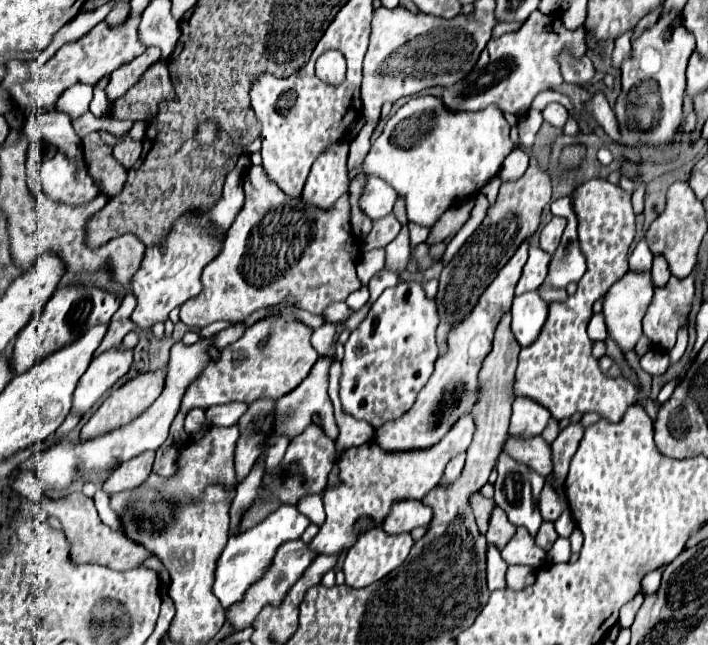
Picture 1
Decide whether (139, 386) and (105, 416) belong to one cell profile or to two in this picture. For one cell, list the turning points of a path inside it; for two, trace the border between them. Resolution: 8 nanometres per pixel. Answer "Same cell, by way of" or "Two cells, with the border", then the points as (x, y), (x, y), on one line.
Same cell, by way of (122, 404)

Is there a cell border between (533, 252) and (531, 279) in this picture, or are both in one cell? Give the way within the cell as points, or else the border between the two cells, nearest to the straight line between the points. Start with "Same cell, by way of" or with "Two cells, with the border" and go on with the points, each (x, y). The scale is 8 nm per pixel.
Same cell, by way of (529, 276)

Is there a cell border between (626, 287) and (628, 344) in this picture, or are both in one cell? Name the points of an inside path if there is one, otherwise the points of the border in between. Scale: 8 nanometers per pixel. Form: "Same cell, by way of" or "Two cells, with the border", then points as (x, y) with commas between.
Same cell, by way of (613, 315)

